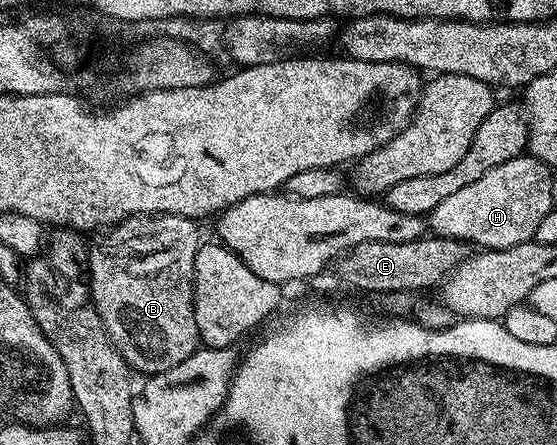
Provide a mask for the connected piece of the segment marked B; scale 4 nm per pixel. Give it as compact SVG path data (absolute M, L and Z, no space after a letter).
M136 214L134 218L125 218L117 225L108 227L104 232L98 233L94 242L88 243L89 252L89 291L93 297L93 307L99 312L99 320L103 320L103 328L107 336L113 342L113 346L123 356L130 371L141 373L141 376L162 374L175 364L183 364L187 356L191 356L199 349L199 339L195 328L195 312L193 311L193 269L195 268L195 256L197 250L203 245L203 237L197 231L198 223L191 218L175 216L174 214Z

